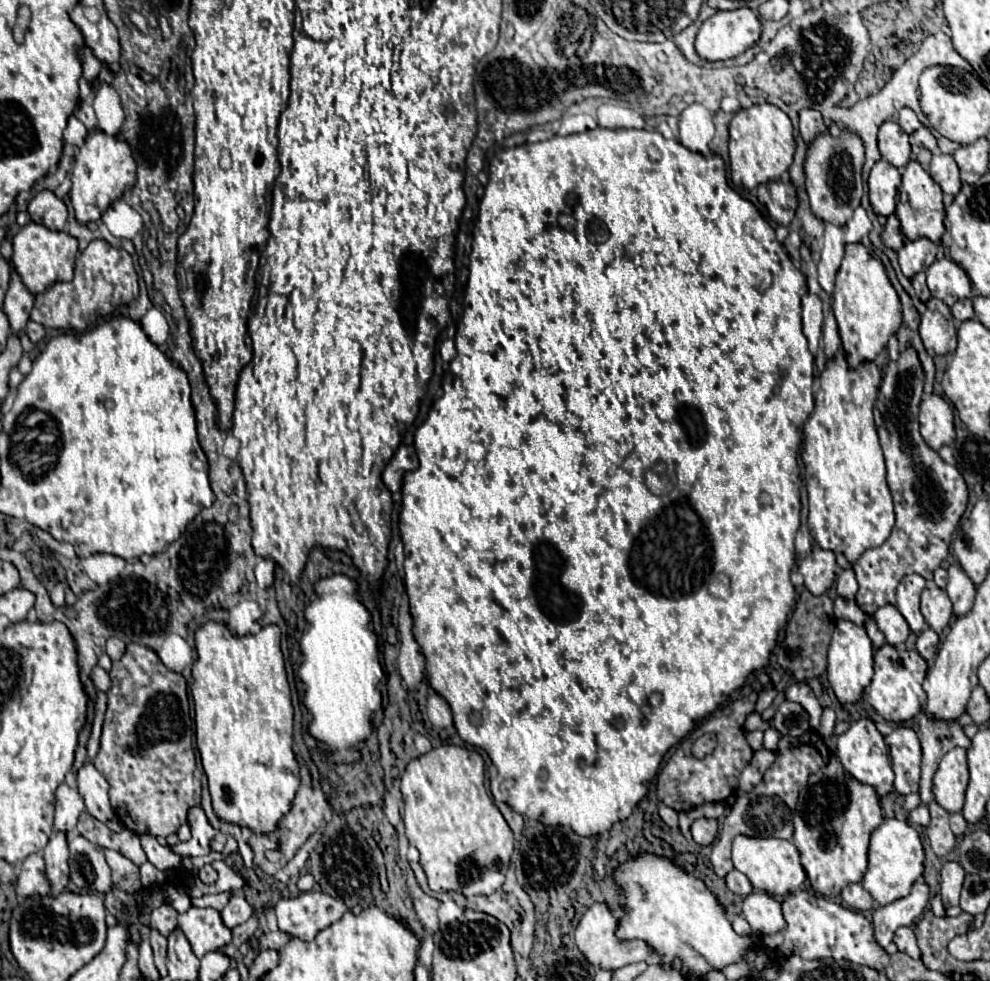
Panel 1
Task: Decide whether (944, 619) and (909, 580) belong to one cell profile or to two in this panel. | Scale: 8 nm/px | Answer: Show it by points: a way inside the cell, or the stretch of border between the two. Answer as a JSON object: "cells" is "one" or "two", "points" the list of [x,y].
{"cells":"two","points":[[926,627],[925,619],[922,615],[920,605],[921,594],[922,591],[927,587],[928,581]]}

